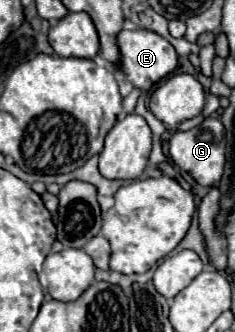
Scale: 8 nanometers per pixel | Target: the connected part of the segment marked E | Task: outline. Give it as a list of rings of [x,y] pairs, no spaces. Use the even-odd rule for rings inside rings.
[[[139,28],[139,30],[121,30],[117,36],[117,44],[121,50],[121,70],[127,80],[141,90],[149,90],[159,80],[169,76],[177,66],[177,52],[175,48],[157,32]]]

